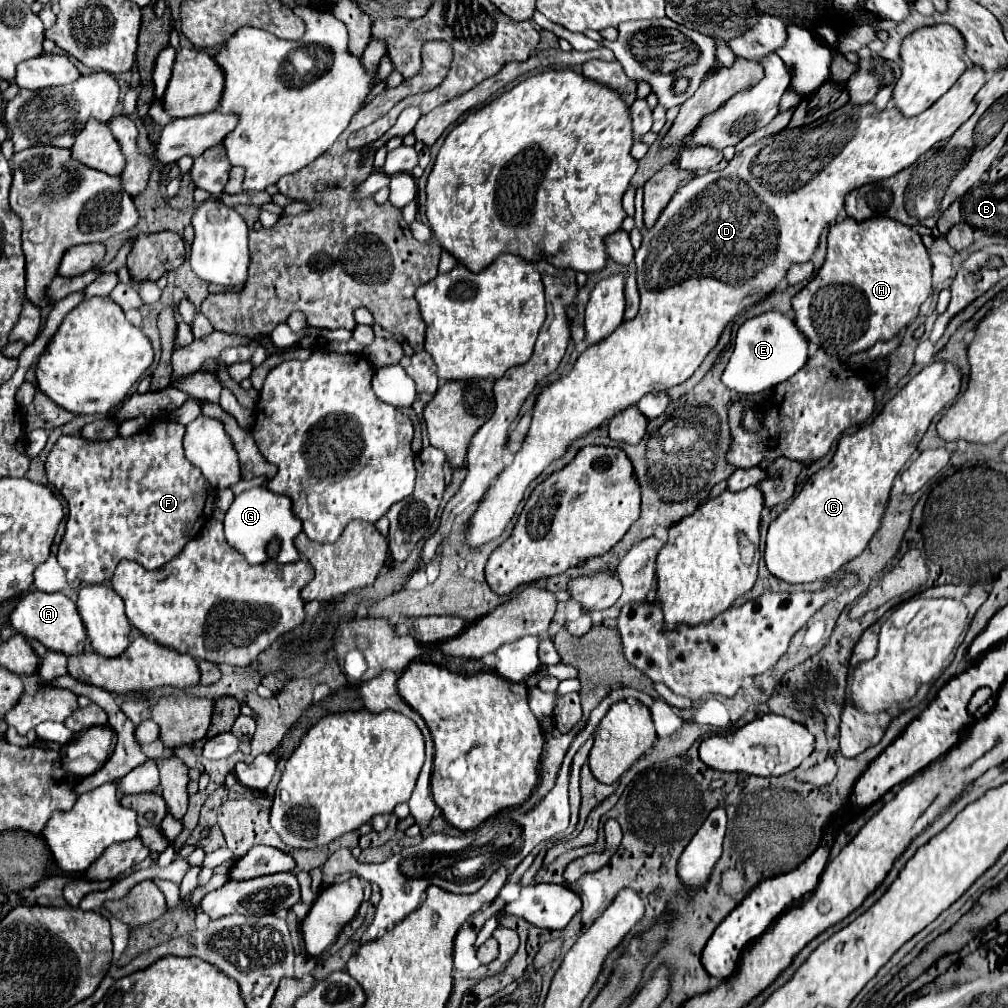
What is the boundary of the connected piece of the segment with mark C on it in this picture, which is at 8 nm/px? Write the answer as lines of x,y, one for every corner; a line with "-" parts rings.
935,362
927,368
923,368
917,376
909,380
907,386
899,390
899,394
889,400
883,410
875,416
875,420
863,428
859,428
855,434
845,434
839,440
839,446
835,450
833,460
815,472
803,490
791,500
791,506
787,506
771,524
767,530
767,542
765,542
765,564
769,572
785,582
791,584
807,584
831,578
837,574
851,558
863,552
871,536
879,530
881,518
885,512
885,504
889,500
889,492
893,486
895,476
903,470
905,462
911,458
911,454
917,450
919,440
927,432
931,420
953,402
953,398
959,394
961,380
959,370
951,362

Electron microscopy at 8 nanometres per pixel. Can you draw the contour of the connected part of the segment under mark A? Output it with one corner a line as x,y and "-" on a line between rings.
35,590
35,592
23,594
19,604
17,604
17,608
11,614
11,624
19,632
25,632
27,638
37,638
47,650
61,652
65,656
75,656
75,654
83,654
85,652
87,634
85,634
85,626
81,622
79,610
77,610
75,602
71,602
61,592
47,594
47,592

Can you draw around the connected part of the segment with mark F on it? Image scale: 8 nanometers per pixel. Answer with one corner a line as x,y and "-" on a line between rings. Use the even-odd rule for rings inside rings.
159,418
159,420
153,420
153,422
151,422
151,432
143,430
143,432
133,434
133,436
129,436
129,438
117,436
117,438
107,440
107,442
105,442
105,440
93,442
93,440
81,438
81,434
77,434
77,436
65,434
65,436
61,436
61,438
53,444
53,448
51,448
49,456
47,456
47,462
45,462
45,476
47,476
49,484
53,484
53,486
59,490
59,494
61,494
61,496
67,500
67,504
69,504
69,520
67,520
67,528
65,528
63,540
61,540
61,544
59,544
59,552
57,552
57,562
59,562
59,566
65,570
69,582
73,582
73,580
81,580
81,582
87,582
87,584
111,582
113,570
117,568
117,564
119,564
121,560
133,560
133,562
145,566
147,570
157,570
157,568
165,566
171,558
175,558
175,556
183,550
183,546
185,546
189,540
193,540
193,538
199,534
199,530
203,528
203,524
213,516
213,510
215,510
215,490
213,490
211,484
203,478
201,470
197,470
197,468
185,458
185,454
183,454
183,444
181,444
183,432
185,432
185,426
181,426
181,424
177,424
177,422
169,420
169,418

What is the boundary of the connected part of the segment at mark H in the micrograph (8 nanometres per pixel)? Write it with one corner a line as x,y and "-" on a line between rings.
845,218
843,222
837,222
829,228
825,264
817,276
793,298
795,324
809,342
815,342
825,352
839,350
839,358
845,360
851,354
869,350
877,342
895,338
903,328
907,328
911,320
917,318
923,302
931,296
931,292
931,260
915,230
891,218
869,218
863,222

